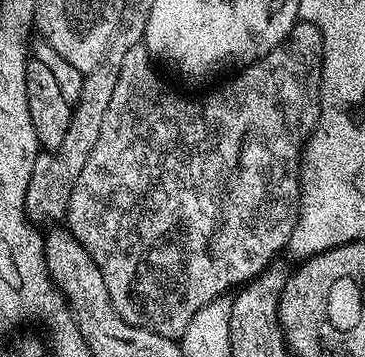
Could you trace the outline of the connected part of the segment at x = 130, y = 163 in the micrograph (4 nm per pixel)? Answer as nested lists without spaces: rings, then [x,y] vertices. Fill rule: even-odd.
[[[298,21],[278,47],[271,49],[271,53],[267,53],[258,63],[238,70],[225,81],[230,83],[222,82],[218,91],[202,99],[184,99],[169,91],[168,85],[157,76],[153,68],[154,60],[144,43],[135,45],[135,49],[130,49],[126,54],[123,66],[119,69],[119,82],[115,84],[115,93],[107,104],[103,126],[99,128],[99,137],[95,140],[95,149],[91,149],[91,157],[87,157],[83,173],[79,173],[75,189],[71,189],[67,212],[67,230],[79,241],[79,245],[83,245],[83,249],[87,249],[87,253],[91,253],[95,265],[99,265],[99,273],[103,273],[103,285],[107,285],[107,293],[111,293],[111,301],[123,321],[168,339],[177,339],[187,329],[187,325],[191,325],[191,317],[195,317],[203,305],[228,296],[234,289],[260,275],[276,260],[273,258],[280,251],[284,252],[288,248],[289,238],[297,224],[297,215],[301,212],[301,153],[305,150],[309,134],[315,129],[317,118],[321,116],[324,56],[323,33],[319,33],[315,25]]]

